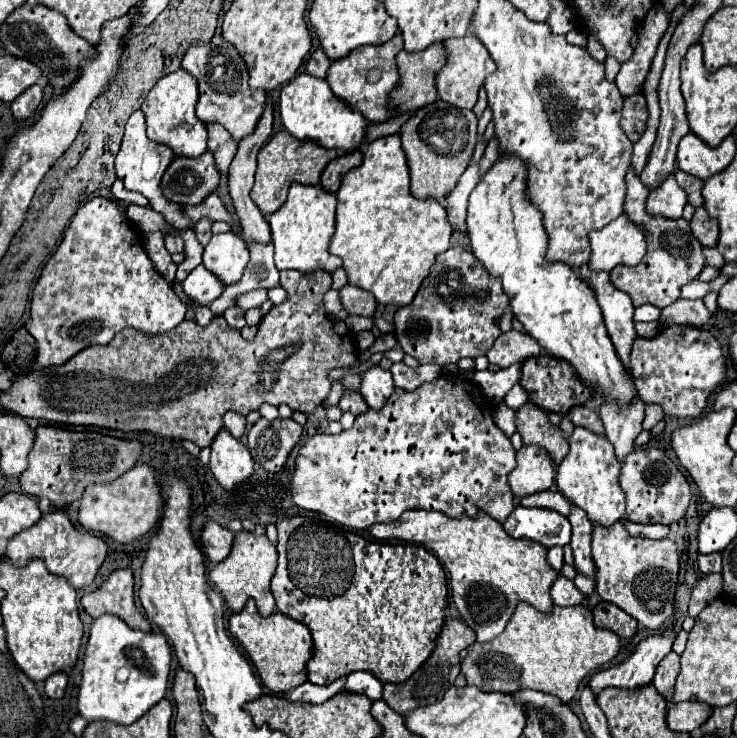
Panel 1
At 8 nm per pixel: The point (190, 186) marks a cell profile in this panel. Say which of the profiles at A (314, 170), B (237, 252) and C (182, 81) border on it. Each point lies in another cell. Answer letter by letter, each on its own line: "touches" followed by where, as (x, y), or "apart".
A: apart
B: apart
C: touches (192, 157)

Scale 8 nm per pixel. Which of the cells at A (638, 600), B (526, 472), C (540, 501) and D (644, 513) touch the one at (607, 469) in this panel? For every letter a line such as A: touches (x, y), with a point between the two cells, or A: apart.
A: touches (607, 525)
B: touches (555, 477)
C: touches (563, 495)
D: touches (622, 488)

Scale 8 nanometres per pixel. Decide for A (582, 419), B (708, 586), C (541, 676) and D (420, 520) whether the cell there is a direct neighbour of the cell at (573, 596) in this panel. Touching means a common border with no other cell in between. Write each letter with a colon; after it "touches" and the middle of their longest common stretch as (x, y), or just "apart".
A: apart
B: apart
C: touches (567, 606)
D: touches (550, 588)

